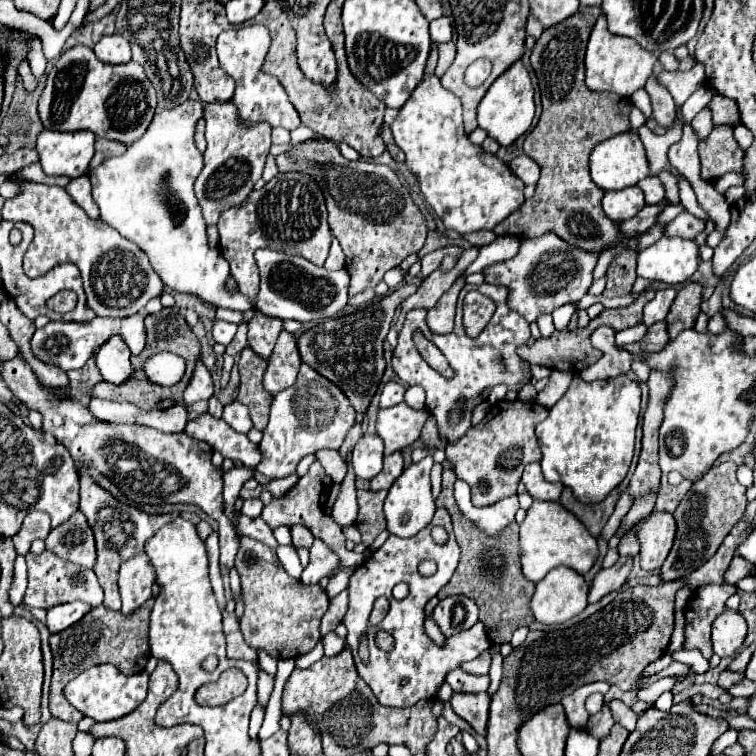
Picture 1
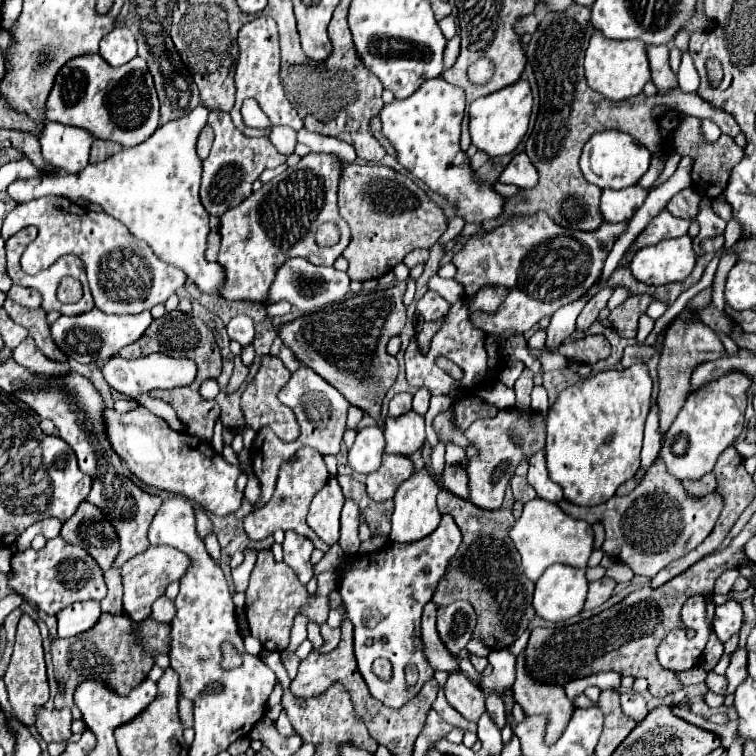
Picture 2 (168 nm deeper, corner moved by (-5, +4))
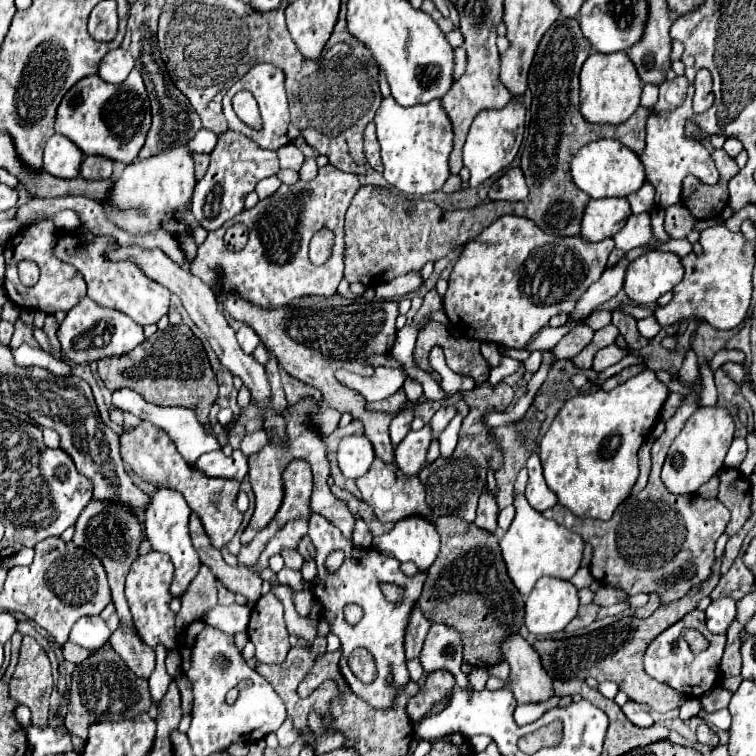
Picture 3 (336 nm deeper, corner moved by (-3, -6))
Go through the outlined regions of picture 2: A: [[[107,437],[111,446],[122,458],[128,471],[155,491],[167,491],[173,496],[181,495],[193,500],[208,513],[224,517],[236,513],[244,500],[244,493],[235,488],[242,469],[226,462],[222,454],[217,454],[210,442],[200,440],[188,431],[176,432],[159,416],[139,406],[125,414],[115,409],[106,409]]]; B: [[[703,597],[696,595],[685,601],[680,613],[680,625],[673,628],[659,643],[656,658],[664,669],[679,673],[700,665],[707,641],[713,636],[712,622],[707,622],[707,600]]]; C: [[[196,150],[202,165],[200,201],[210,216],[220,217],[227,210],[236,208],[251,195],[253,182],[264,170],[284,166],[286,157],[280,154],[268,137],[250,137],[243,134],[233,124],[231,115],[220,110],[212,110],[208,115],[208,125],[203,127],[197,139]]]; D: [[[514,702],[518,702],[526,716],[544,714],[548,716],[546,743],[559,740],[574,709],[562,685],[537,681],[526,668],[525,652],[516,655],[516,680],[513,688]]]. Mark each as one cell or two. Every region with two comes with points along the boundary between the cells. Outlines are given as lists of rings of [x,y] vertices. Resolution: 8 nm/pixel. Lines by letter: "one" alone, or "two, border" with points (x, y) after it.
A: one
B: one
C: two, border (207, 125), (213, 131), (213, 140), (209, 152), (203, 161)
D: one

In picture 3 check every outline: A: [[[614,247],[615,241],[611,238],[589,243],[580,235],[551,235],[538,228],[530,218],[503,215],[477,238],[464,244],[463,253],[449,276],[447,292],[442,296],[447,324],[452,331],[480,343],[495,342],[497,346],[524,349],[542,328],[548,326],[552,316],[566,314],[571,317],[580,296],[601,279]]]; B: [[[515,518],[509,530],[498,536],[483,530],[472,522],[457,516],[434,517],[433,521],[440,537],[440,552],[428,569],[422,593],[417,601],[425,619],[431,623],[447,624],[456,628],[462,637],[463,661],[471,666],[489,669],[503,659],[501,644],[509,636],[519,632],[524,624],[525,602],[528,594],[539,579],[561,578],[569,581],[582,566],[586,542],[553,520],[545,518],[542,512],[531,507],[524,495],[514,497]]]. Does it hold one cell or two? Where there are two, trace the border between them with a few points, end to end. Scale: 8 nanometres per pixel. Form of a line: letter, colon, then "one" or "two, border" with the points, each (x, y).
A: one
B: two, border (500, 536), (498, 544), (509, 579), (525, 597)

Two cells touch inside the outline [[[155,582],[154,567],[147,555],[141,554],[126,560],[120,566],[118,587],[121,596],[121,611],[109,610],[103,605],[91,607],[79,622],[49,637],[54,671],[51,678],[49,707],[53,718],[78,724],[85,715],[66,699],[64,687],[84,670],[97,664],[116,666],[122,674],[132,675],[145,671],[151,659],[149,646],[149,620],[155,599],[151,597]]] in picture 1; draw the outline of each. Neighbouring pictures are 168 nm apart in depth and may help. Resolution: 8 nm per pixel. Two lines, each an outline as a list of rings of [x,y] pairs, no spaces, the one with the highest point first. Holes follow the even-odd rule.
[[[141,554],[126,560],[120,566],[118,575],[122,613],[130,615],[149,600],[154,582],[154,567],[147,555]]]
[[[150,597],[130,615],[125,615],[122,611],[109,610],[103,605],[91,607],[91,610],[79,622],[65,628],[62,632],[51,634],[49,645],[54,657],[54,671],[49,691],[49,707],[53,718],[78,724],[85,717],[66,699],[64,687],[87,668],[107,663],[116,666],[122,674],[132,675],[145,671],[151,659],[149,620],[154,603],[155,599]]]

